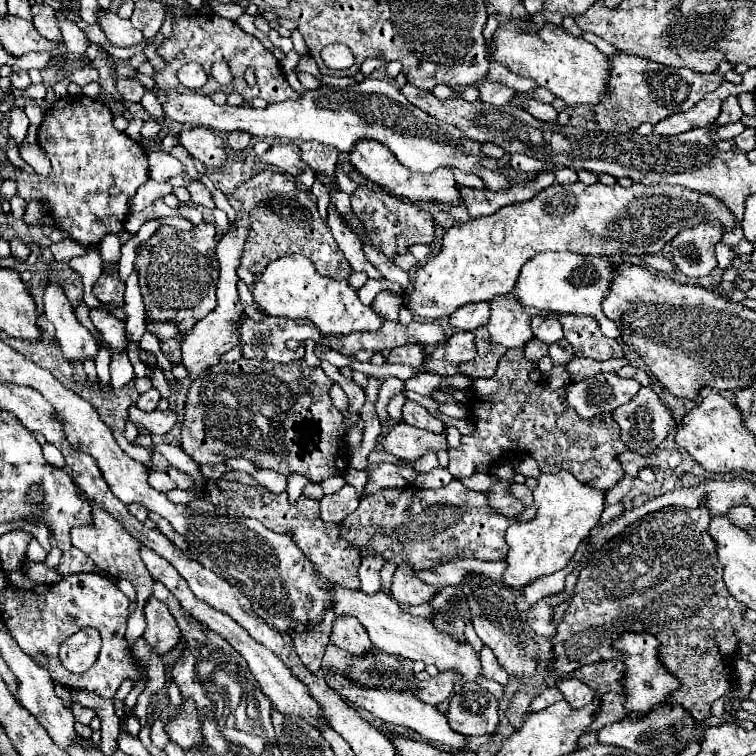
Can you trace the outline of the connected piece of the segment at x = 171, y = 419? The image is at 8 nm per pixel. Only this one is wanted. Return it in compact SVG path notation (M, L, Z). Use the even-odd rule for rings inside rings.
M134 405L128 409L128 417L132 423L136 423L138 427L146 427L154 435L168 433L178 421L176 409L166 409L166 411L156 409L152 413L142 413L140 409L134 409Z

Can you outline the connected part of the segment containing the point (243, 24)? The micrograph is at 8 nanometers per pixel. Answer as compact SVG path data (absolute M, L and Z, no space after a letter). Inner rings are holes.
M243 14L237 19L236 23L243 31L257 37L269 51L272 51L275 47L274 44L268 39L266 34L254 26L254 20L255 18L252 15Z

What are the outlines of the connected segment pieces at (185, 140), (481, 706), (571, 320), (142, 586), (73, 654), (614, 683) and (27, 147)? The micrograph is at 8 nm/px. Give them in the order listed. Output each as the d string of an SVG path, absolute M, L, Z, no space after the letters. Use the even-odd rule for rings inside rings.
M204 127L184 129L180 133L180 143L188 149L188 153L196 161L204 163L208 169L224 167L226 149L224 149L224 141L218 133L204 129Z
M464 683L450 699L448 723L466 737L492 735L498 727L498 701L480 685Z
M558 315L564 325L564 337L574 347L576 357L588 357L596 361L620 359L624 351L618 341L602 335L594 317L588 315Z
M90 501L94 507L94 525L90 527L76 527L72 529L72 545L78 547L80 551L88 553L88 557L92 557L92 561L102 567L106 573L112 573L120 579L130 581L136 587L138 593L138 605L134 613L140 613L144 617L144 605L148 603L148 599L152 597L152 575L148 573L148 569L144 567L142 559L140 559L140 541L136 541L130 533L124 531L124 527L110 515L106 513L100 505L96 505L94 501Z
M86 627L62 643L59 658L67 670L81 674L96 661L100 648L100 633L92 627Z
M610 659L610 661L598 661L598 663L592 663L592 665L578 667L568 677L576 677L576 679L584 681L592 691L602 695L602 693L608 693L608 691L620 691L620 693L624 691L624 689L620 689L622 673L624 673L622 661Z
M22 143L18 145L18 151L20 151L20 157L40 175L48 175L50 173L50 161L48 157L44 155L44 151L40 149L38 143Z

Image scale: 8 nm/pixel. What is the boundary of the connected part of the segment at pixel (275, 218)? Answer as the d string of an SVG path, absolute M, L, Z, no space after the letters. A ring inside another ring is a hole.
M268 169L254 175L246 183L242 183L236 189L236 193L230 197L230 205L234 209L238 209L238 203L240 203L240 209L248 211L252 219L252 227L248 231L246 245L240 257L240 265L244 269L256 275L260 267L264 267L268 261L274 261L276 257L302 253L302 255L308 255L310 261L314 261L316 269L322 275L328 275L330 279L348 279L350 263L346 261L344 253L334 241L326 221L320 219L316 203L304 191L300 191L294 185L294 181L286 177L286 173ZM252 241L266 241L264 243L266 247L250 247L248 243Z

